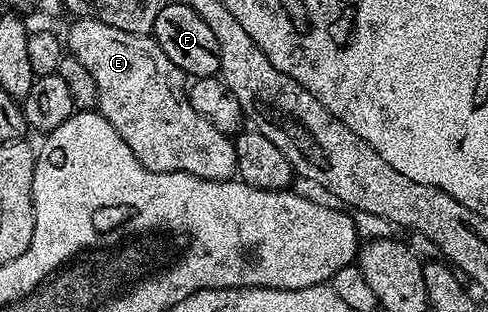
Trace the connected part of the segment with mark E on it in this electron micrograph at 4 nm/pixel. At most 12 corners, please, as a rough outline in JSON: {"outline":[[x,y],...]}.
{"outline":[[75,18],[98,113],[153,172],[236,177],[234,141],[191,107],[146,34]]}

